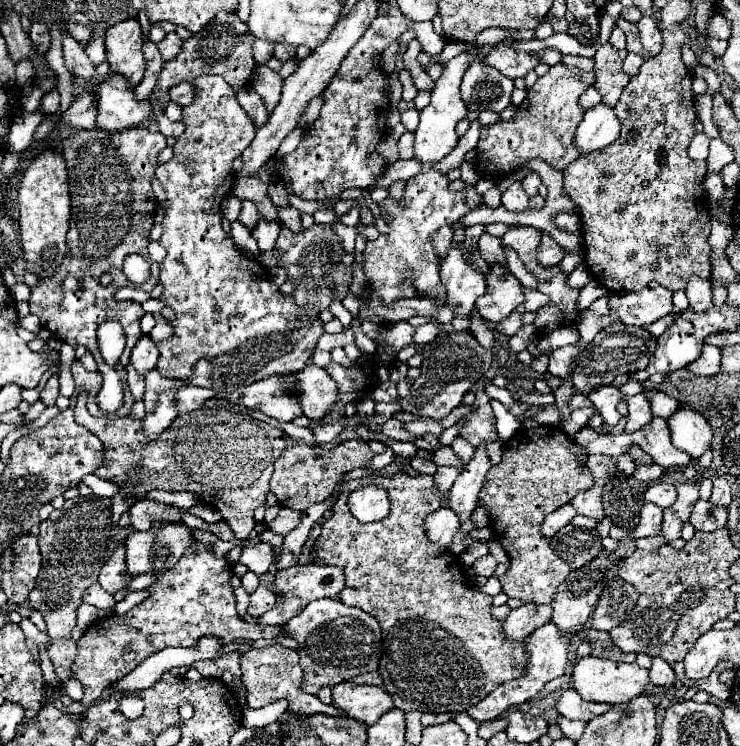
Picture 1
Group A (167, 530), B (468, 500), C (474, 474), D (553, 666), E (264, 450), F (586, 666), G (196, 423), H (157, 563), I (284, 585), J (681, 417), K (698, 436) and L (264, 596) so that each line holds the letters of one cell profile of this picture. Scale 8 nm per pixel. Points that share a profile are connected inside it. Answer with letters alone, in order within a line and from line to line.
A H
B C
D
E G
F
I
J K
L

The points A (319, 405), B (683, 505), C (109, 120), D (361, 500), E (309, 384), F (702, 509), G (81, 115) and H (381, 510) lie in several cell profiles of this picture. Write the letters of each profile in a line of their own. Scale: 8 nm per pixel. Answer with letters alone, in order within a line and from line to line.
A E
B
C
D H
F
G

